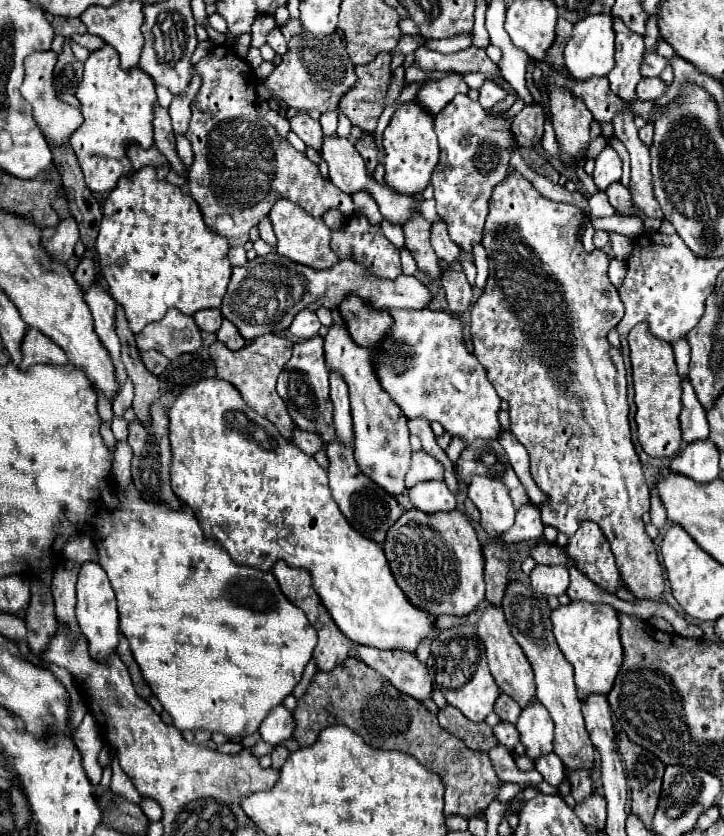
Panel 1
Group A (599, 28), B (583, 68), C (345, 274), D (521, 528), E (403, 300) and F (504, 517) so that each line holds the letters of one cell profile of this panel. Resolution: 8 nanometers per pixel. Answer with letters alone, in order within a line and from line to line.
A B
C E
D
F

